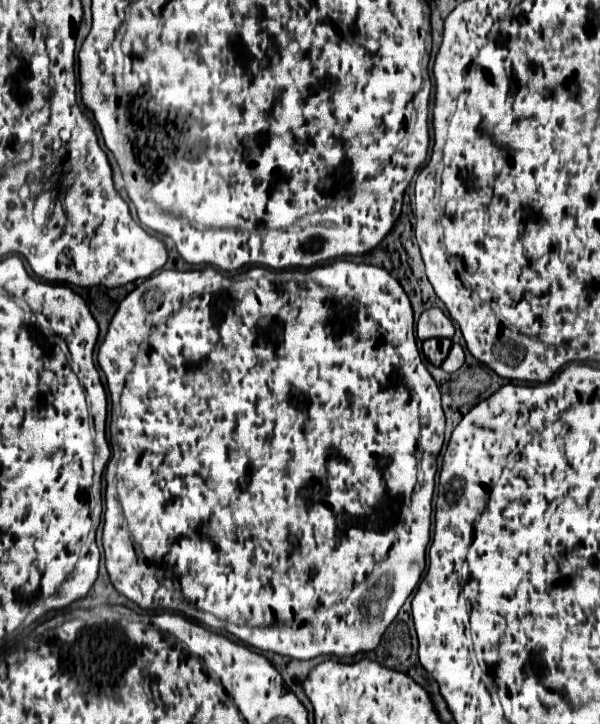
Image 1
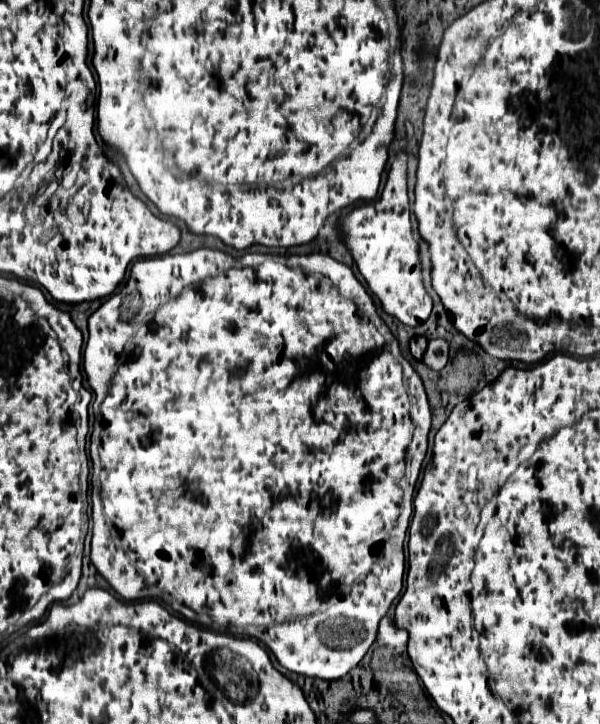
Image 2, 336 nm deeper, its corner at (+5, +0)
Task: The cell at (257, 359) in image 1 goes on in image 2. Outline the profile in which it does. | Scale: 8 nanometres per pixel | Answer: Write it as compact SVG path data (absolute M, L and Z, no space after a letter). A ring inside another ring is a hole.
M197 248L197 250L193 250L193 252L183 252L183 254L163 254L163 256L153 256L153 258L143 258L143 260L137 260L137 262L135 262L135 264L133 264L133 268L131 268L131 274L129 274L129 278L127 278L127 282L125 282L125 286L123 286L123 290L119 290L119 292L115 292L115 294L111 294L111 296L109 296L109 298L107 298L107 300L105 300L105 302L103 302L103 304L101 304L101 306L99 306L99 308L97 308L97 310L95 310L95 312L93 312L93 314L91 314L91 318L89 318L89 340L87 340L87 346L85 346L85 352L83 352L83 368L85 368L85 374L87 374L87 382L89 382L89 386L91 386L91 390L93 390L93 392L95 392L95 402L93 402L93 410L95 410L95 416L97 416L97 428L99 428L99 438L101 438L101 446L99 446L99 456L101 456L101 476L99 476L99 490L97 490L97 494L99 494L99 495L98 495L98 496L97 496L97 495L96 495L96 496L95 496L95 495L94 495L94 494L93 494L93 495L92 495L92 496L91 496L91 505L92 505L92 506L91 506L91 509L92 509L92 514L91 514L91 517L92 517L92 521L93 521L93 528L92 528L92 538L91 538L91 562L93 562L93 566L95 566L95 568L97 568L97 572L99 572L99 574L101 574L101 576L103 576L103 578L105 578L105 580L107 580L107 582L109 582L109 584L111 584L111 586L113 586L113 590L115 590L115 592L117 592L117 594L121 594L121 596L123 596L123 598L125 598L125 600L139 600L139 598L145 598L145 600L149 600L149 598L163 598L163 604L169 604L169 606L171 606L171 608L173 608L173 610L175 610L175 612L177 612L177 614L181 614L181 616L183 616L183 618L187 618L187 620L189 620L189 622L193 622L193 624L197 624L197 626L203 626L203 628L209 628L209 630L215 630L215 632L223 632L223 634L239 634L239 636L251 636L251 638L257 638L257 640L261 640L261 642L263 642L263 644L265 644L265 646L267 646L267 648L269 648L269 650L271 650L271 652L273 652L273 654L275 654L275 656L277 656L277 662L279 662L279 664L281 664L281 666L283 666L283 668L287 668L287 670L291 670L291 672L297 672L297 674L303 674L303 676L309 676L309 678L321 678L321 680L339 680L339 678L341 678L341 676L345 676L345 674L347 674L347 672L349 672L349 670L351 670L351 668L355 668L355 666L357 666L357 664L359 664L359 662L361 662L361 660L363 660L363 656L365 656L365 654L367 654L367 650L369 650L369 648L371 648L371 644L373 644L373 642L375 642L375 636L377 636L377 626L379 626L379 620L381 620L381 618L383 618L383 616L385 616L385 614L387 614L387 610L389 610L389 606L391 606L391 604L393 604L393 600L395 600L395 598L397 598L397 596L399 596L399 592L401 592L401 586L403 586L403 584L401 584L401 582L403 582L403 572L405 572L405 566L403 566L403 540L405 540L405 538L406 538L406 536L407 536L407 535L406 535L406 534L407 534L407 532L408 532L408 528L409 528L409 524L410 524L410 518L411 518L411 517L412 517L412 514L413 514L413 494L415 494L415 486L416 486L416 484L417 484L417 478L419 478L419 472L421 472L421 464L423 464L423 460L425 460L425 454L427 454L427 436L429 436L429 428L431 428L431 410L429 410L429 402L427 402L427 396L425 396L425 390L423 390L423 382L421 382L421 378L419 378L419 376L417 376L417 372L415 372L415 370L413 370L413 366L411 366L411 364L409 364L409 362L407 362L407 360L405 360L405 358L403 358L403 356L401 356L401 350L399 350L399 344L397 344L397 340L395 340L395 338L393 338L393 336L391 336L391 332L389 332L389 328L387 328L387 326L385 326L385 322L383 322L383 320L381 320L381 318L379 318L379 314L377 314L377 308L375 308L375 304L373 304L373 298L371 298L371 296L369 296L369 292L367 292L367 290L365 290L365 286L363 286L363 284L361 284L361 282L359 282L359 280L357 280L357 278L355 278L355 274L353 274L353 270L351 270L351 268L349 268L349 266L345 266L345 264L341 264L341 262L337 262L337 260L333 260L333 258L331 258L331 256L329 256L329 255L328 255L328 254L289 254L289 256L271 256L271 254L269 254L269 256L265 256L265 254L245 254L245 256L239 256L239 258L237 258L237 256L231 256L231 254L229 254L229 252L223 252L223 250L217 250L217 248ZM377 332L379 332L379 334L381 334L381 336L379 336L379 338L381 338L381 340L383 340L383 346L381 346L381 348L377 348L377 344L381 344L381 342L379 342L379 340L377 340L377 338L375 338L375 334L377 334Z

